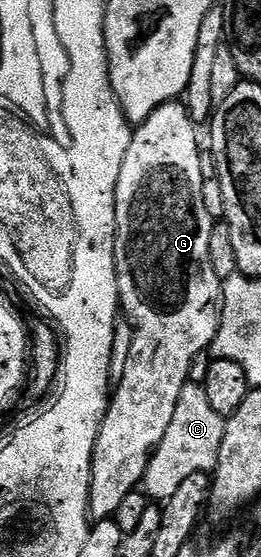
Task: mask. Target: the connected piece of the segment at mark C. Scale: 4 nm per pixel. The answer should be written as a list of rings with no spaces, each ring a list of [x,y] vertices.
[[[201,382],[186,383],[180,393],[180,401],[176,401],[176,413],[172,413],[172,425],[168,425],[168,433],[164,433],[160,445],[150,456],[144,480],[145,494],[151,500],[165,501],[173,497],[176,489],[180,489],[188,477],[213,472],[220,457],[226,422],[223,415],[212,409],[206,388]]]

